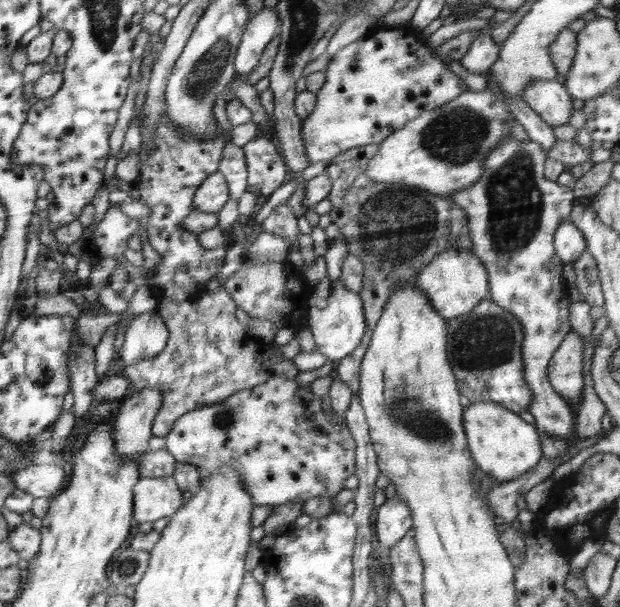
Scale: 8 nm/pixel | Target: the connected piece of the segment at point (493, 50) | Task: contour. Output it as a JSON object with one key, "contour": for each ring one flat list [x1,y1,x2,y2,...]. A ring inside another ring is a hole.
{"contour":[[490,32,479,34,477,40,474,40,466,55,459,60,459,63,470,74,483,74,494,64,499,51,500,48,493,42]]}

